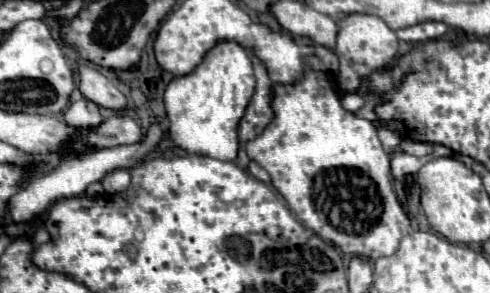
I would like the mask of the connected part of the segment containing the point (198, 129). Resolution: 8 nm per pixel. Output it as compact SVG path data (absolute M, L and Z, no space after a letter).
M222 40L210 48L194 72L174 78L164 94L164 104L170 120L170 138L186 152L204 154L216 160L236 160L238 144L236 122L254 94L254 72L248 50L234 42Z

